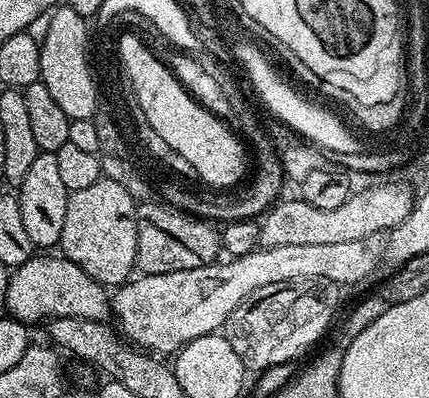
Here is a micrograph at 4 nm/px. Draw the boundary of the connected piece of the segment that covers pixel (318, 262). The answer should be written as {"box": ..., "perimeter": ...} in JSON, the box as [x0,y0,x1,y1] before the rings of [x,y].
{"box":[112,234,386,356],"perimeter":[[[373,234],[360,240],[348,240],[344,244],[295,244],[285,248],[255,248],[239,258],[231,257],[230,262],[219,260],[209,266],[173,270],[163,274],[143,274],[131,277],[117,287],[112,294],[112,314],[118,317],[117,329],[134,346],[158,356],[173,356],[186,345],[205,334],[221,331],[228,316],[252,292],[268,288],[268,284],[281,282],[300,282],[303,278],[323,278],[336,282],[343,287],[353,282],[362,282],[378,265],[383,265],[386,252],[386,238],[382,234]]]}

